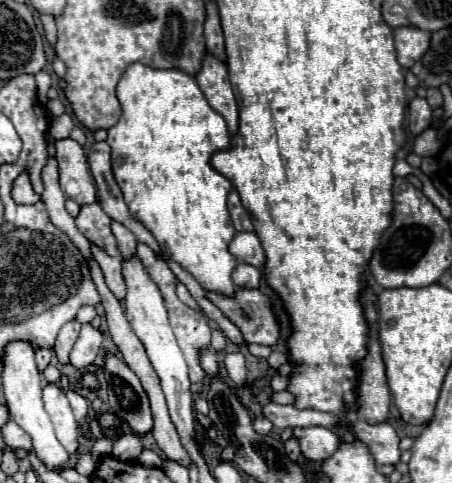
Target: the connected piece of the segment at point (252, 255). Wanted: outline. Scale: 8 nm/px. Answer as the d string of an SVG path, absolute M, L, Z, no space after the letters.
M239 232L233 242L229 244L229 252L245 264L261 268L265 264L265 252L255 232Z

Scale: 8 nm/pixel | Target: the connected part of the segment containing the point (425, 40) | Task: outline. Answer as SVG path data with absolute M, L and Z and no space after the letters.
M403 26L395 30L397 60L403 68L411 68L431 46L431 34L413 26Z

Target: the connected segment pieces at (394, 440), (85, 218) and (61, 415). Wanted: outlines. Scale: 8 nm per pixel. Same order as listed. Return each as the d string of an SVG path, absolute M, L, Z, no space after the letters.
M357 420L353 424L353 434L365 442L375 456L377 466L383 464L397 464L401 458L399 450L399 436L387 422L381 424L369 424L367 420Z
M99 202L81 206L81 212L75 218L75 222L77 222L77 228L85 234L87 240L91 240L99 248L103 248L109 256L119 256L115 236L113 236L111 228L109 228L111 220L109 220L109 216L105 216Z
M47 384L43 388L43 402L45 410L53 422L57 440L65 446L69 454L75 454L79 448L79 424L73 418L69 400L65 398L63 390L55 384Z

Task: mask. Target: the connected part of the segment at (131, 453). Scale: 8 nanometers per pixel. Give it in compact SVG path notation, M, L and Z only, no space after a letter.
M125 432L113 444L111 454L117 456L119 460L137 460L141 452L143 452L143 436L139 436L137 432Z

